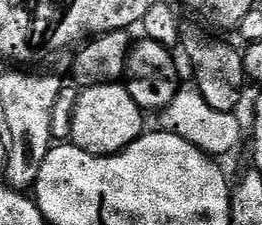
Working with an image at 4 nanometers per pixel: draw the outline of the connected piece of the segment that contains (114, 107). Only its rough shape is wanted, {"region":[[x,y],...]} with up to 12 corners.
{"region":[[125,85],[79,93],[69,141],[121,154],[144,133]]}

